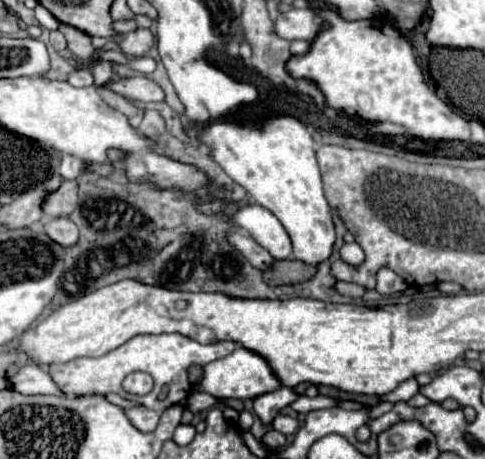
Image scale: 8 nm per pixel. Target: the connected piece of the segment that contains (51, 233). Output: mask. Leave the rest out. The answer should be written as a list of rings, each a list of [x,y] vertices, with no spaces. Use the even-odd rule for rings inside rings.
[[[57,216],[57,218],[45,220],[43,228],[45,228],[47,236],[51,240],[55,240],[57,244],[61,244],[63,248],[73,246],[77,242],[77,238],[79,238],[79,230],[75,228],[75,224],[67,216]]]

